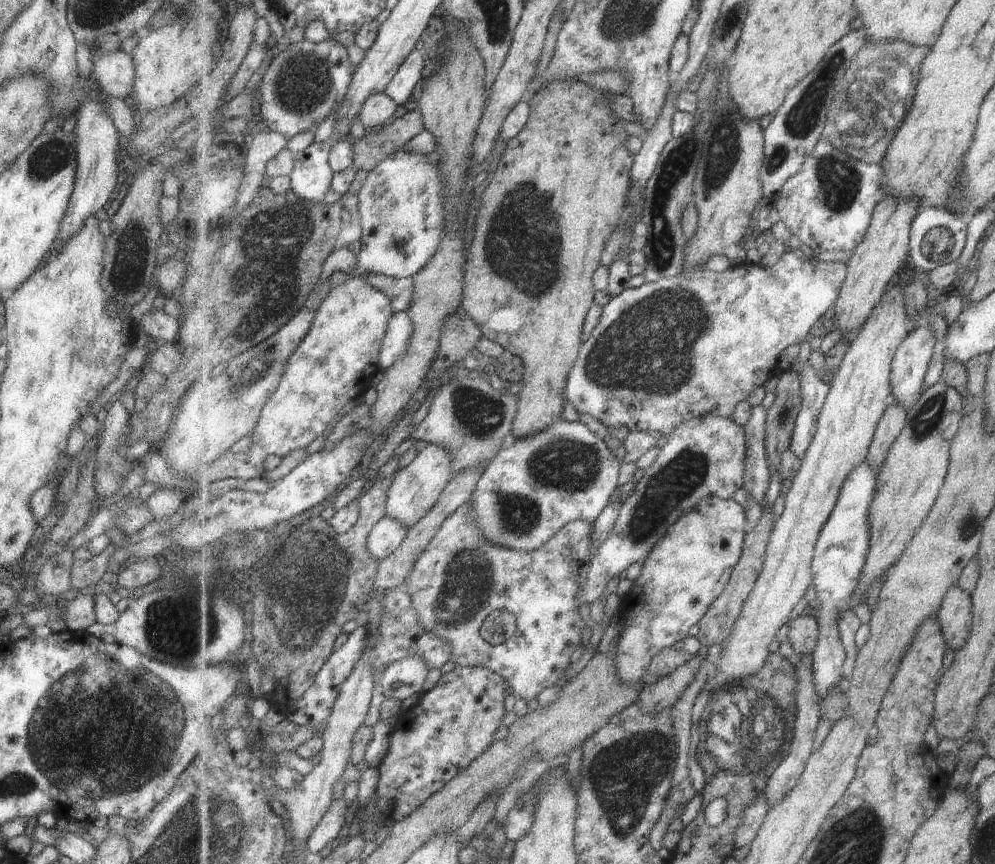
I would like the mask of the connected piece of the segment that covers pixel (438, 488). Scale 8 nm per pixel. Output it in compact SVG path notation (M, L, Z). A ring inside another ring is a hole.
M428 443L410 465L396 472L396 477L391 481L387 493L386 516L399 521L407 529L412 529L423 521L429 511L440 501L441 493L453 480L453 476L452 457L448 451L433 443Z

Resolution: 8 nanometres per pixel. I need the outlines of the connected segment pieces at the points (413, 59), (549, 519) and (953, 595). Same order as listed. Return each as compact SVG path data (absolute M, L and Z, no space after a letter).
M414 50L405 59L397 74L393 77L391 84L384 90L387 96L398 105L408 107L412 100L411 94L415 92L417 84L423 79L423 68L425 68L425 58L422 50Z
M560 419L556 423L549 425L547 429L540 433L535 433L524 439L509 439L506 446L501 449L500 454L488 469L484 470L482 477L477 483L476 490L472 494L471 502L474 504L474 523L481 527L484 535L496 545L509 547L517 550L534 551L540 549L547 541L550 541L559 530L563 529L573 521L589 521L594 523L604 510L610 505L611 498L618 494L619 470L621 470L621 460L607 448L605 441L601 440L595 432L589 430L589 426L581 421L569 423Z
M959 586L953 587L944 598L937 618L948 648L956 654L971 634L974 621L972 595Z

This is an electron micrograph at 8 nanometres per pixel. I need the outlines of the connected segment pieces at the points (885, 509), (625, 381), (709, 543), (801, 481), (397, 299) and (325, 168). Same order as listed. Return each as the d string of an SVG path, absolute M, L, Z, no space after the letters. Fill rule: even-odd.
M937 382L908 409L905 428L892 444L886 463L878 472L877 490L870 508L870 547L866 565L852 594L853 607L867 606L868 594L876 585L885 582L928 520L948 475L951 449L963 421L963 407L964 400L956 388Z
M788 249L780 259L772 266L765 267L759 263L745 263L729 267L722 273L710 269L700 269L693 273L683 272L679 276L662 278L658 281L645 282L635 289L625 289L619 296L613 297L609 304L602 307L602 314L591 334L580 348L580 354L568 376L568 386L565 397L569 400L580 414L590 414L599 420L608 429L614 427L627 427L631 432L651 432L655 435L673 435L680 426L695 417L706 414L715 414L720 417L730 418L739 402L747 400L747 396L763 386L769 378L779 374L779 356L785 348L791 344L801 344L810 336L811 328L815 322L836 304L840 297L840 289L848 277L847 264L837 261L828 263L817 262L803 258L797 251Z
M705 497L666 532L644 560L641 574L634 581L637 590L622 598L622 628L614 654L618 683L639 683L656 655L685 640L695 624L699 626L711 605L725 592L750 527L739 502Z
M907 268L889 284L864 328L847 348L833 376L819 417L817 434L795 474L785 497L784 511L773 528L763 570L740 618L736 620L732 635L723 647L719 662L713 665L708 677L709 696L716 693L720 686L738 678L750 677L764 668L777 630L790 621L795 604L806 596L813 580L812 562L821 531L840 501L845 481L868 460L880 420L888 407L894 404L890 385L892 362L897 349L911 332L907 330L909 320L906 310L906 282L909 282L906 275L911 270Z
M378 272L377 274L369 273L364 276L364 279L369 286L375 287L377 291L390 298L397 313L409 312L415 290L412 277L394 279Z
M329 136L324 141L312 142L302 151L293 152L295 166L290 177L295 194L311 202L325 202L335 176L329 164L330 149L335 143Z

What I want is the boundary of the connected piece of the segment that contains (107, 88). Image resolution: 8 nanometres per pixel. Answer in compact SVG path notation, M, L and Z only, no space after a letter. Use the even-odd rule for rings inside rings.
M105 50L98 59L93 59L91 76L107 95L129 102L133 90L134 62L131 54L121 50Z

